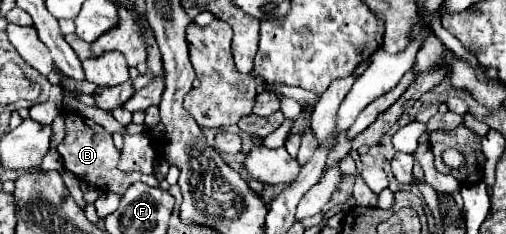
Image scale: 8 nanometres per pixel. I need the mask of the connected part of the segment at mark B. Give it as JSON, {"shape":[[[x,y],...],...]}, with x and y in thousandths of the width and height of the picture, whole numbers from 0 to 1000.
{"shape":[[[130,479],[130,581],[111,624],[111,641],[119,650],[119,667],[126,684],[126,709],[134,726],[142,726],[142,744],[150,744],[158,769],[166,769],[174,786],[186,786],[198,812],[209,812],[213,803],[217,821],[245,829],[249,803],[271,774],[296,786],[296,795],[312,795],[308,752],[289,752],[289,744],[271,731],[237,735],[229,718],[233,709],[233,684],[237,684],[237,641],[225,624],[221,573],[209,564],[190,521],[174,513],[174,504],[162,504],[162,496],[150,496],[150,487],[134,487]]]}

